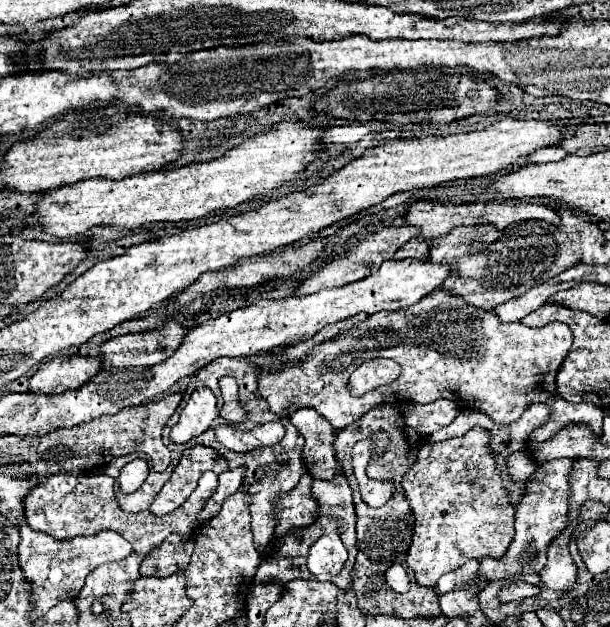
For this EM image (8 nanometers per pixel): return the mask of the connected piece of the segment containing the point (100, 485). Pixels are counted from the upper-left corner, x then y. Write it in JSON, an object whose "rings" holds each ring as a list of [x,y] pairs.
{"rings":[[[205,472],[199,478],[199,486],[195,492],[185,500],[183,506],[173,510],[167,516],[153,516],[149,510],[147,514],[127,514],[119,508],[115,496],[113,496],[113,484],[115,480],[107,474],[55,474],[49,476],[45,482],[35,486],[31,494],[27,494],[23,502],[25,520],[33,530],[45,532],[53,538],[73,538],[73,536],[89,536],[103,530],[115,530],[119,532],[127,542],[131,542],[133,550],[137,554],[149,554],[155,546],[159,546],[169,534],[189,534],[193,530],[193,522],[199,514],[199,510],[209,500],[211,492],[217,486],[217,474]]]}

